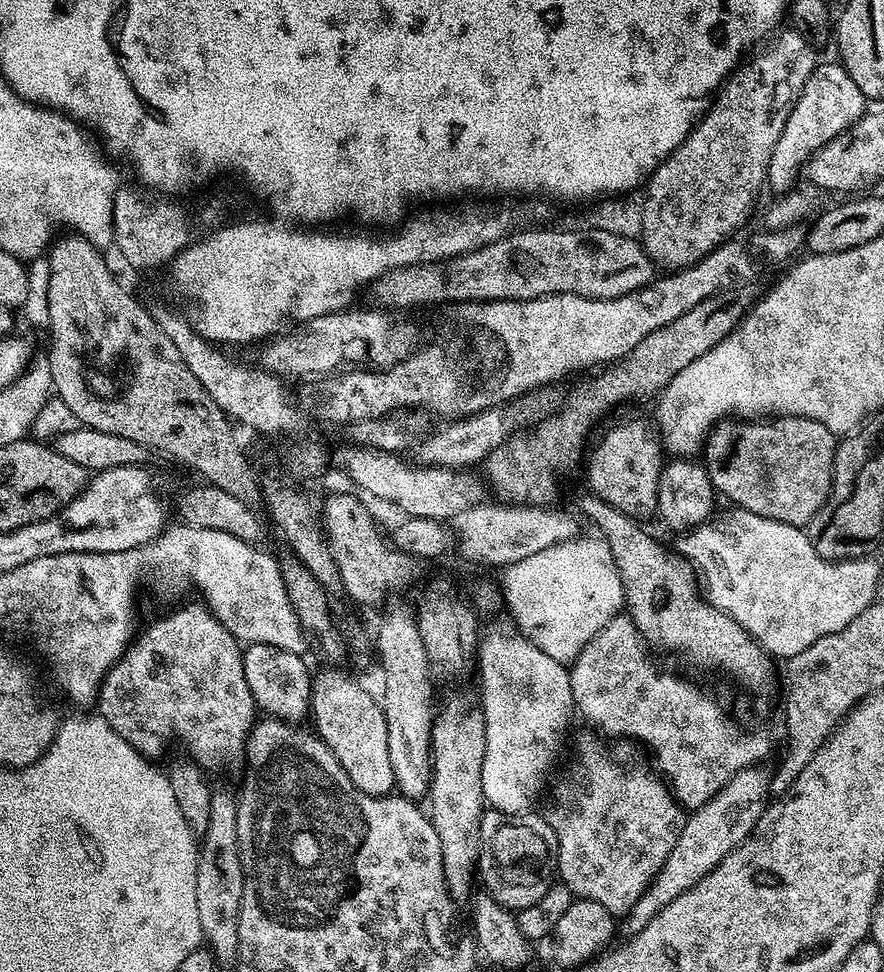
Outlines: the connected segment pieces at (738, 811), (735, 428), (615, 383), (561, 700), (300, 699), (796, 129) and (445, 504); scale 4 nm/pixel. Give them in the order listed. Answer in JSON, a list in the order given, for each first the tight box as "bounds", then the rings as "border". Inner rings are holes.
[{"bounds":[622,767,770,937],"border":[[[759,767],[747,768],[737,774],[730,783],[698,809],[695,809],[685,819],[682,826],[682,834],[678,834],[678,842],[674,842],[674,850],[666,858],[662,870],[652,879],[652,884],[634,902],[634,906],[627,912],[622,920],[622,928],[628,931],[629,937],[634,937],[652,918],[662,914],[674,898],[686,894],[706,874],[710,874],[730,854],[750,835],[754,826],[762,818],[764,809],[769,803],[770,795],[768,793],[769,773],[761,770]]]},{"bounds":[702,416,838,528],"border":[[[777,416],[775,418],[729,418],[715,424],[711,432],[708,434],[707,440],[704,442],[702,449],[702,463],[704,469],[708,471],[708,477],[713,488],[721,497],[724,496],[729,500],[729,505],[737,508],[745,508],[750,514],[758,514],[759,516],[769,516],[772,520],[777,520],[783,524],[792,524],[796,528],[804,528],[814,518],[814,514],[828,501],[828,495],[832,489],[832,463],[834,462],[834,454],[836,453],[836,445],[838,443],[837,433],[831,432],[826,426],[822,426],[822,422],[814,422],[810,418],[802,418],[801,416]]]},{"bounds":[482,283,758,508],"border":[[[750,283],[733,292],[719,292],[682,314],[682,318],[674,318],[674,322],[654,330],[654,334],[648,334],[634,346],[629,356],[597,371],[597,376],[585,385],[578,385],[576,396],[569,398],[561,412],[553,411],[539,424],[517,432],[489,453],[482,461],[482,476],[487,487],[496,491],[495,499],[505,504],[531,504],[534,508],[555,505],[560,496],[556,476],[574,471],[579,464],[581,467],[586,456],[584,435],[591,430],[592,423],[606,415],[615,404],[644,400],[663,392],[678,370],[690,366],[694,358],[702,358],[706,350],[718,346],[722,338],[739,326],[758,299],[756,287],[755,283]]]},{"bounds":[478,619,574,816],"border":[[[511,619],[496,620],[493,624],[486,623],[479,633],[479,651],[478,651],[478,671],[480,670],[480,696],[478,703],[484,712],[484,729],[486,730],[486,754],[482,762],[482,794],[484,803],[489,809],[497,808],[497,813],[506,816],[522,816],[529,811],[528,808],[540,796],[540,791],[544,788],[544,775],[556,764],[556,755],[560,752],[560,747],[564,744],[564,739],[568,736],[568,727],[574,720],[574,705],[572,702],[572,691],[570,690],[569,669],[563,663],[550,658],[549,654],[544,654],[538,646],[534,646],[523,636]]]},{"bounds":[243,644,312,723],"border":[[[252,644],[243,651],[246,682],[257,707],[273,719],[301,723],[309,717],[312,699],[312,672],[297,652],[265,644]],[[266,711],[266,712],[264,712]],[[304,719],[304,720],[302,720]]]},{"bounds":[767,63,866,194],"border":[[[817,63],[794,110],[790,110],[790,118],[786,118],[786,126],[782,126],[782,135],[778,137],[778,143],[774,145],[774,154],[768,167],[767,187],[772,187],[773,193],[776,194],[793,191],[797,187],[796,175],[801,175],[808,159],[818,150],[822,150],[826,142],[838,138],[838,134],[854,126],[854,122],[862,119],[865,111],[866,101],[862,90],[854,86],[854,78],[846,74],[843,64]]]},{"bounds":[336,446,486,522],"border":[[[347,446],[340,448],[336,452],[336,464],[361,488],[361,493],[369,492],[372,496],[377,496],[380,500],[389,500],[392,504],[397,504],[404,511],[405,517],[421,516],[441,522],[451,521],[452,517],[462,514],[462,510],[473,508],[476,504],[485,503],[486,484],[479,475],[476,476],[472,470],[457,470],[455,468],[433,468],[431,466],[421,466],[419,463],[411,462],[407,464],[403,460],[404,456],[394,452],[383,452],[377,448],[361,448],[359,446]]]}]

